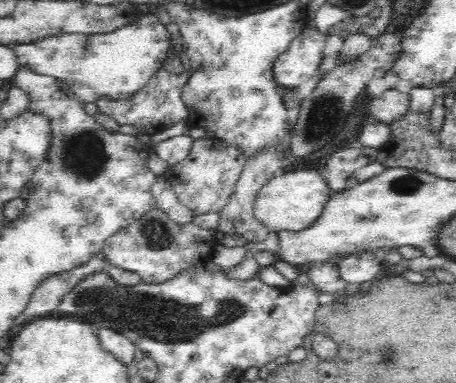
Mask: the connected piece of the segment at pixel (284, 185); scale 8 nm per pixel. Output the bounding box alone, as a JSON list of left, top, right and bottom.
[253,170,331,231]

